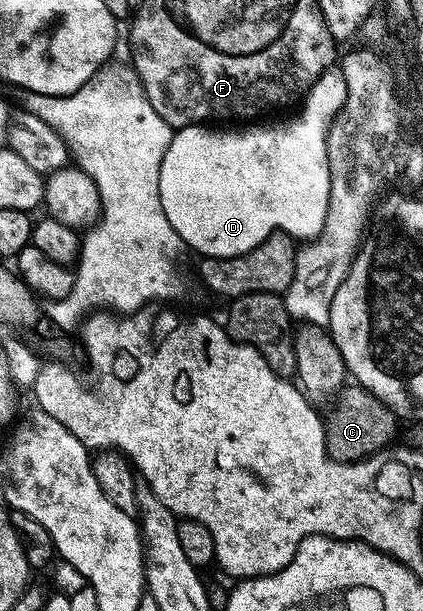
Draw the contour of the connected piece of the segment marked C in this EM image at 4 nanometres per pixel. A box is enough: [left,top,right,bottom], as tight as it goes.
[324,383,399,461]

